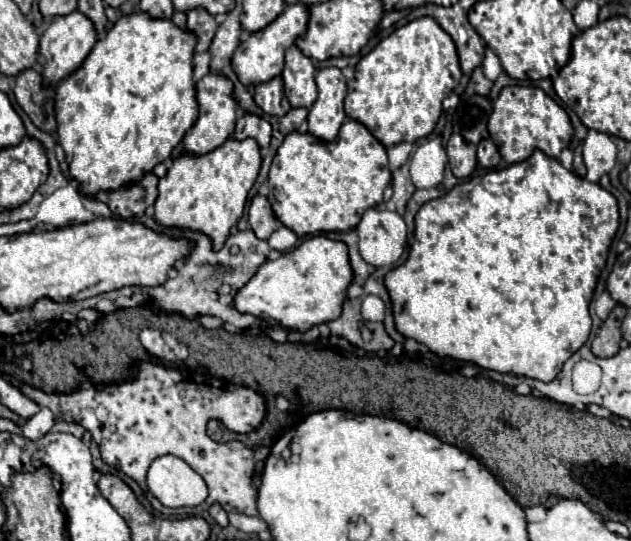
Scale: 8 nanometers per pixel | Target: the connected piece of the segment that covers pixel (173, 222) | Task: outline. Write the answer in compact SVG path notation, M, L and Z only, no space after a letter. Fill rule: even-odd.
M230 138L224 146L204 156L176 156L168 174L158 182L154 220L164 228L200 230L212 238L214 250L220 250L244 214L246 198L256 182L260 162L260 148L252 138L242 142Z

